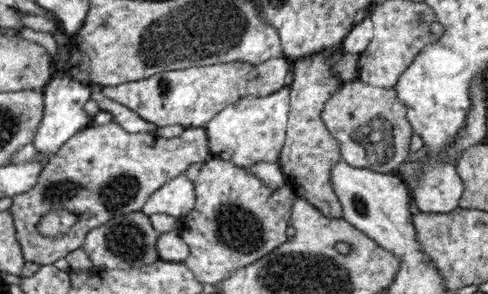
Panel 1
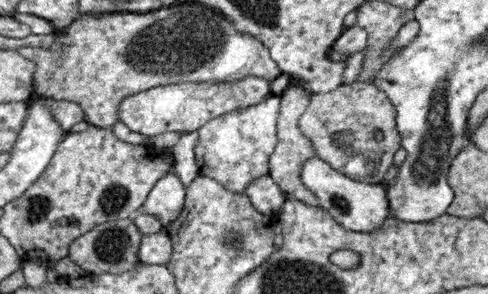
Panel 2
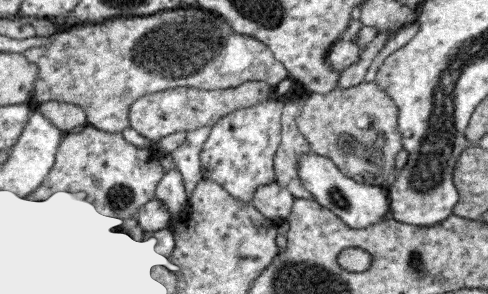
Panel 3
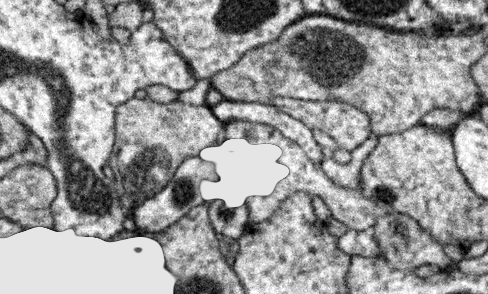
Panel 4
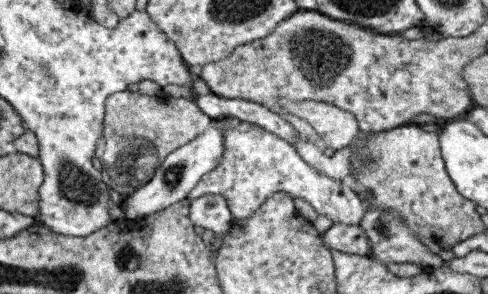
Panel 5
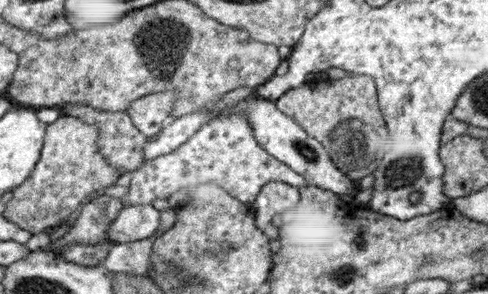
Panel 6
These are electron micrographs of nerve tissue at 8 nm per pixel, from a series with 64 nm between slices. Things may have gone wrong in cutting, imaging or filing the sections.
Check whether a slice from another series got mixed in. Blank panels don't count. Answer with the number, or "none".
none

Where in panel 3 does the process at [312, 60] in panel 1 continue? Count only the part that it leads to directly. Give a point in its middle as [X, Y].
[292, 144]

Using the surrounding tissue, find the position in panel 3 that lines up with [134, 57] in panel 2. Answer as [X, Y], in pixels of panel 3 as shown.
[139, 58]

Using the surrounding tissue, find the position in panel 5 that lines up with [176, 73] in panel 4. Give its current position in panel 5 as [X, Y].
[163, 64]

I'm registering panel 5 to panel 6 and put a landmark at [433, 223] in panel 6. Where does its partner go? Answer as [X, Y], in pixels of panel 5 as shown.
[55, 242]

